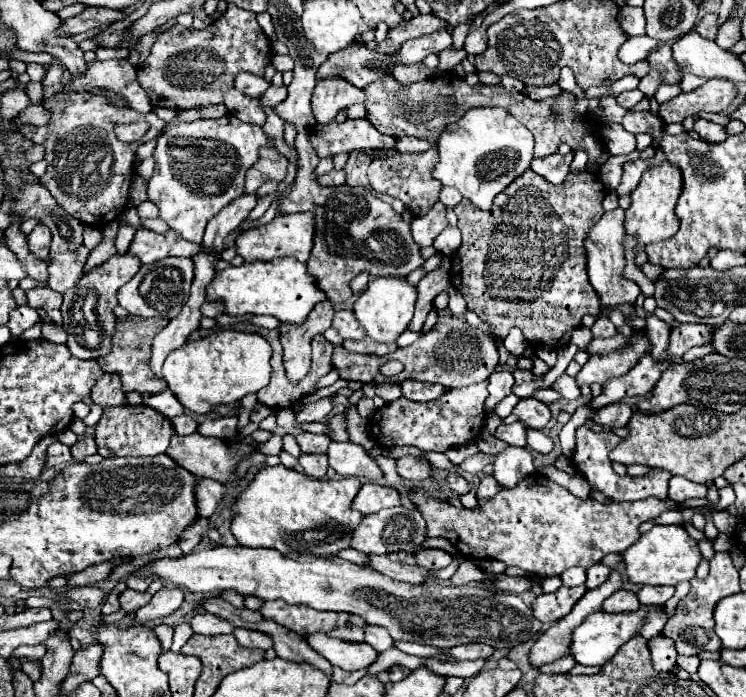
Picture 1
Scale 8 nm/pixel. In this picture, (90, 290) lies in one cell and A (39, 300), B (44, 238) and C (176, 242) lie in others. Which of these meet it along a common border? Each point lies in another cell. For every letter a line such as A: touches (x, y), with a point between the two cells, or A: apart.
A: touches (61, 311)
B: apart
C: touches (134, 256)

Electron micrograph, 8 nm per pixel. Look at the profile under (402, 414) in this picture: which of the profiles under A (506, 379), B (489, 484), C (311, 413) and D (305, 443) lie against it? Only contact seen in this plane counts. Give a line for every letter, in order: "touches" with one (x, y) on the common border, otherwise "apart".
A: touches (487, 397)
B: apart
C: apart
D: apart

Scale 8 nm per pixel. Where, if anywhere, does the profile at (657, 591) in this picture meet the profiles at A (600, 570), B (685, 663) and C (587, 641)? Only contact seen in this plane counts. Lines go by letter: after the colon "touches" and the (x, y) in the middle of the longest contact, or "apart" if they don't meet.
A: apart
B: apart
C: touches (651, 604)

